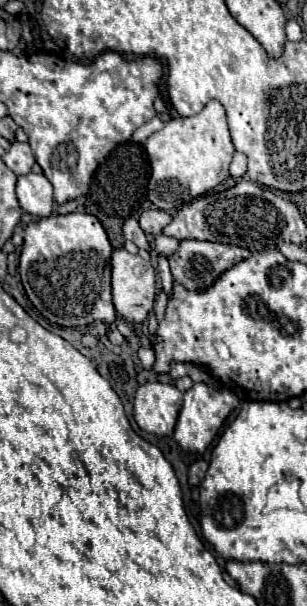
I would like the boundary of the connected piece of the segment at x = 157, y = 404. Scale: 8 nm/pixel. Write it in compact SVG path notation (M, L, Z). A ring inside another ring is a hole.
M144 383L134 397L134 419L142 431L160 437L172 435L180 407L182 393L176 385Z

